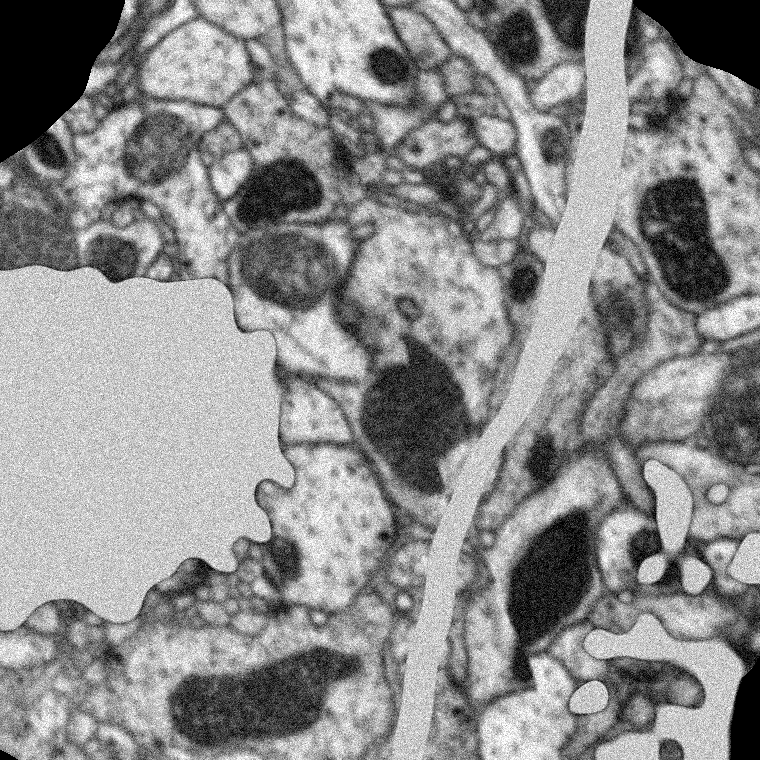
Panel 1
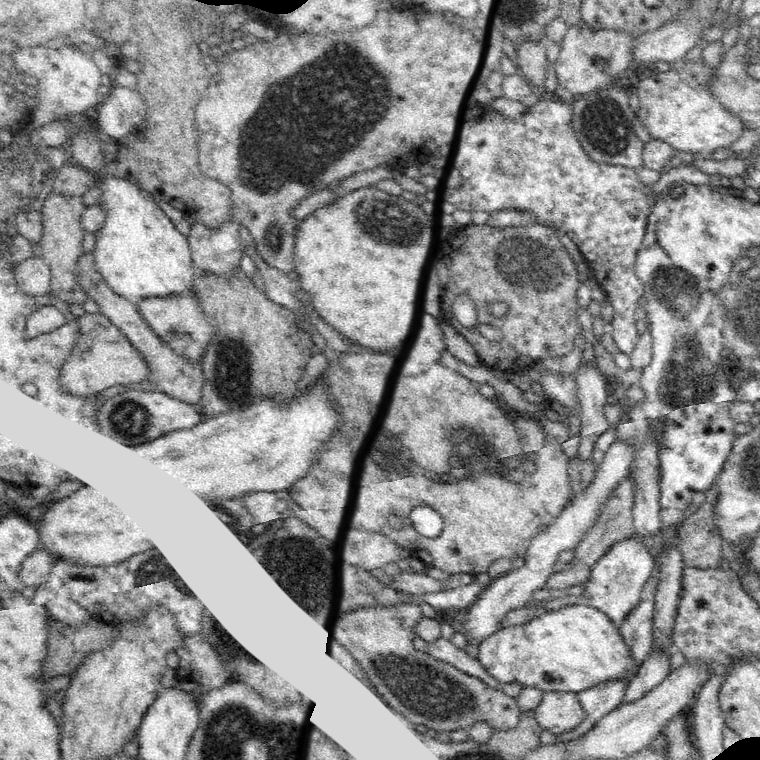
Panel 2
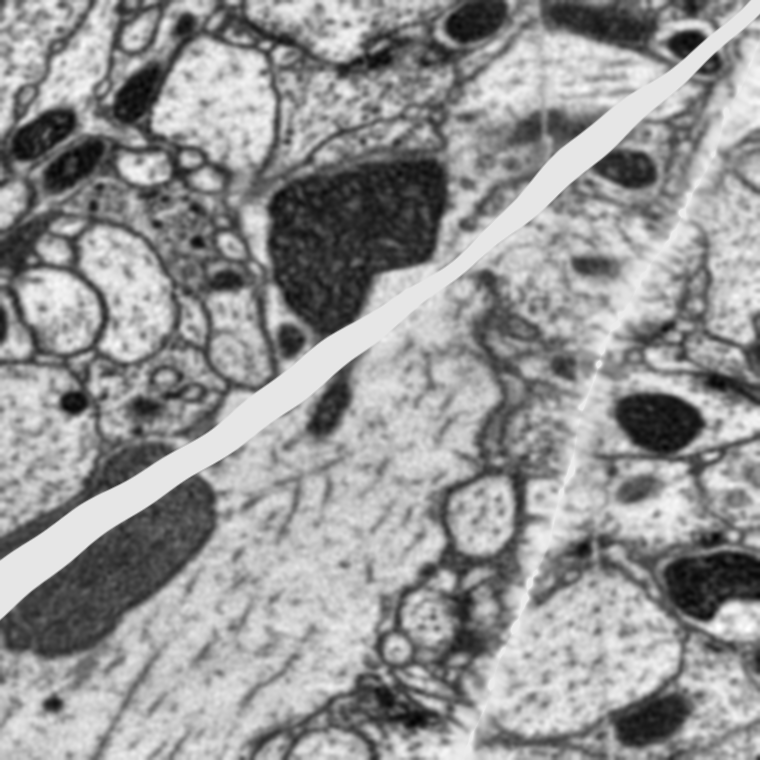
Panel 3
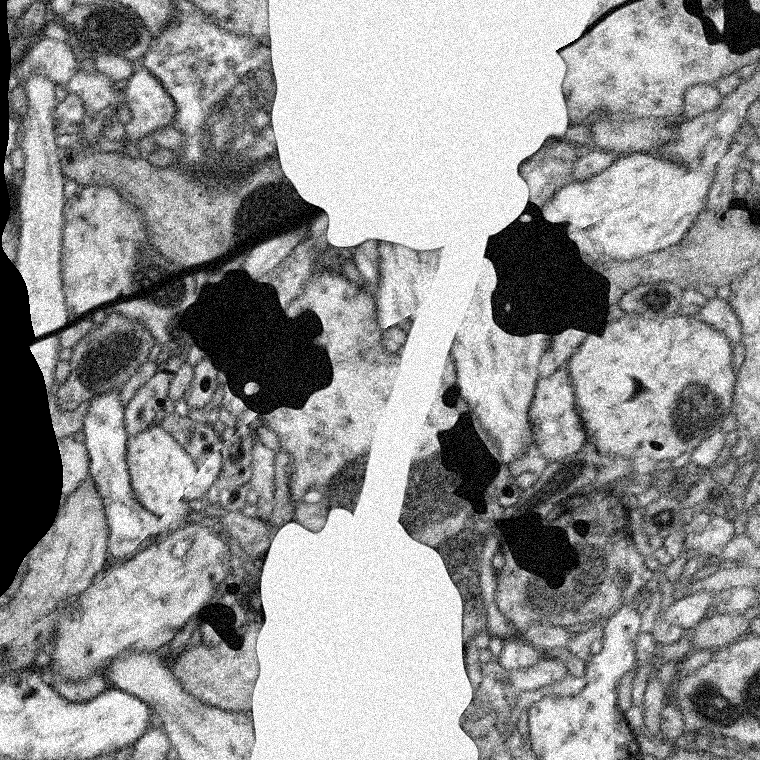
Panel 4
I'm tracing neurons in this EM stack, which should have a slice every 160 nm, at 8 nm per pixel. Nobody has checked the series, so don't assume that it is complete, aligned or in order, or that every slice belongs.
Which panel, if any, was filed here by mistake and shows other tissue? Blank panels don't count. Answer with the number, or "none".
3

